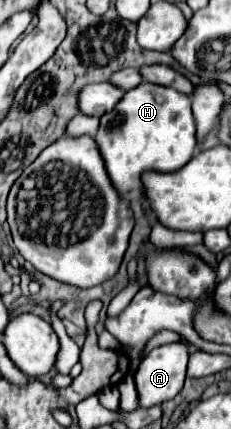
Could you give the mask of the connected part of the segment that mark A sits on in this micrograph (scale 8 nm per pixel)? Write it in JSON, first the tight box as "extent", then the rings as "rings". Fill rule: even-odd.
{"extent":[135,342,189,406],"rings":[[[171,342],[151,350],[139,364],[135,384],[139,390],[139,406],[155,406],[179,394],[185,382],[189,360],[187,342]]]}

